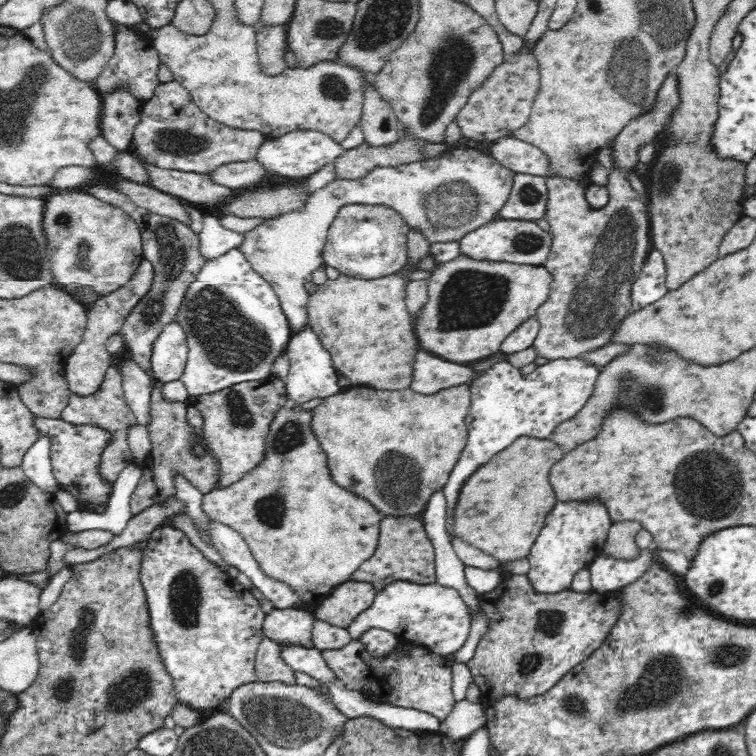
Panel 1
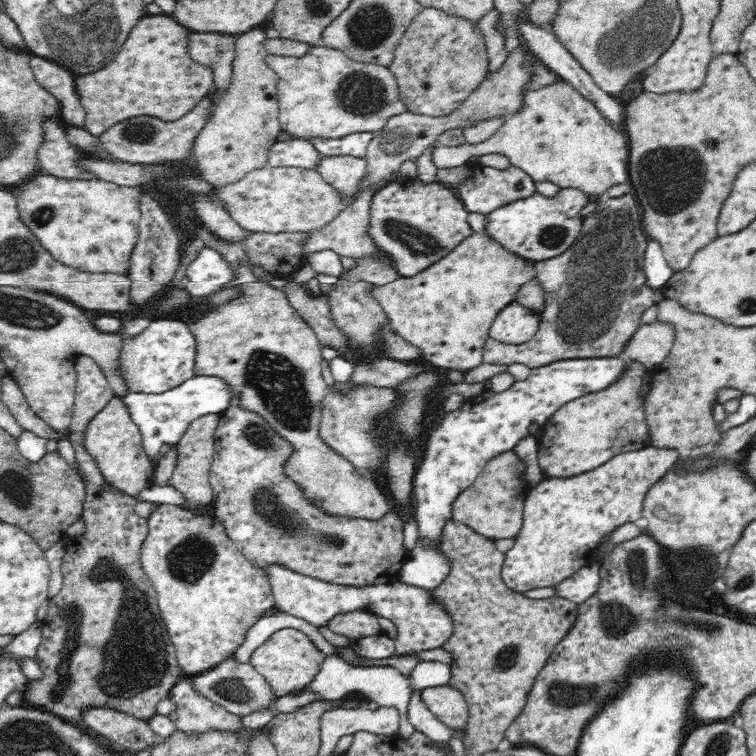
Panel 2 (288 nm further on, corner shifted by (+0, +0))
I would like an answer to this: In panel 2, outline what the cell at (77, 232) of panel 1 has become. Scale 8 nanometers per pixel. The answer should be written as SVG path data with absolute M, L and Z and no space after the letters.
M38 172L14 188L18 200L18 220L32 232L40 246L64 268L76 268L92 274L128 274L130 258L140 236L142 220L142 188L140 186L118 186L104 180L66 180L52 174Z

